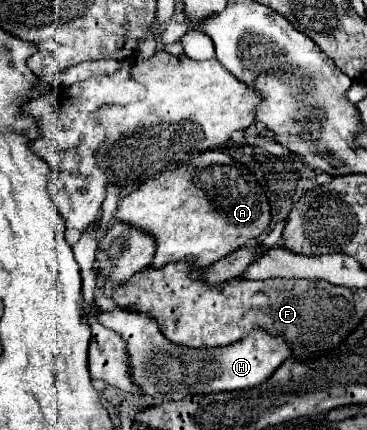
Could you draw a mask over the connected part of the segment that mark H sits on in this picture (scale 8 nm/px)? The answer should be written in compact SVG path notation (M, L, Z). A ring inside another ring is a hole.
M116 308L114 312L100 312L98 320L116 332L126 336L130 344L130 364L134 364L134 378L142 384L144 394L152 396L156 402L162 400L182 400L188 394L210 394L210 392L232 392L248 390L264 384L290 356L286 340L266 336L266 332L250 332L246 340L232 344L230 348L212 350L192 350L172 344L160 334L154 318L138 314L132 310Z

